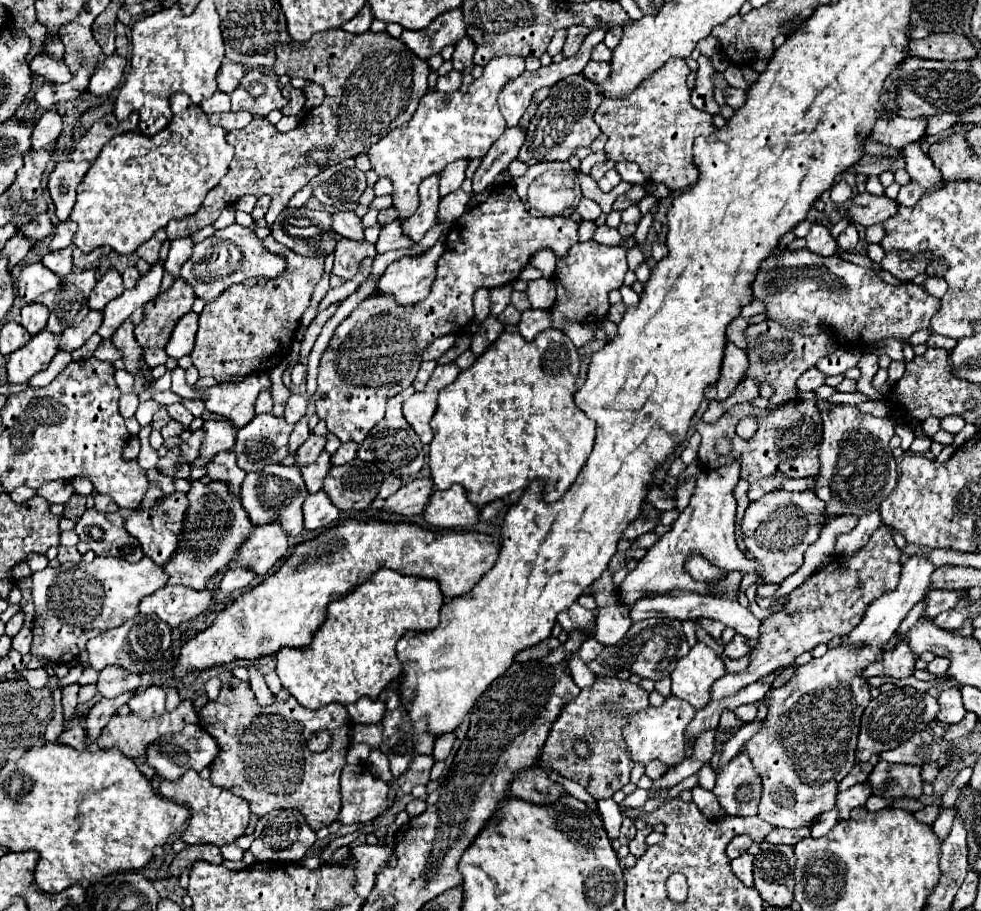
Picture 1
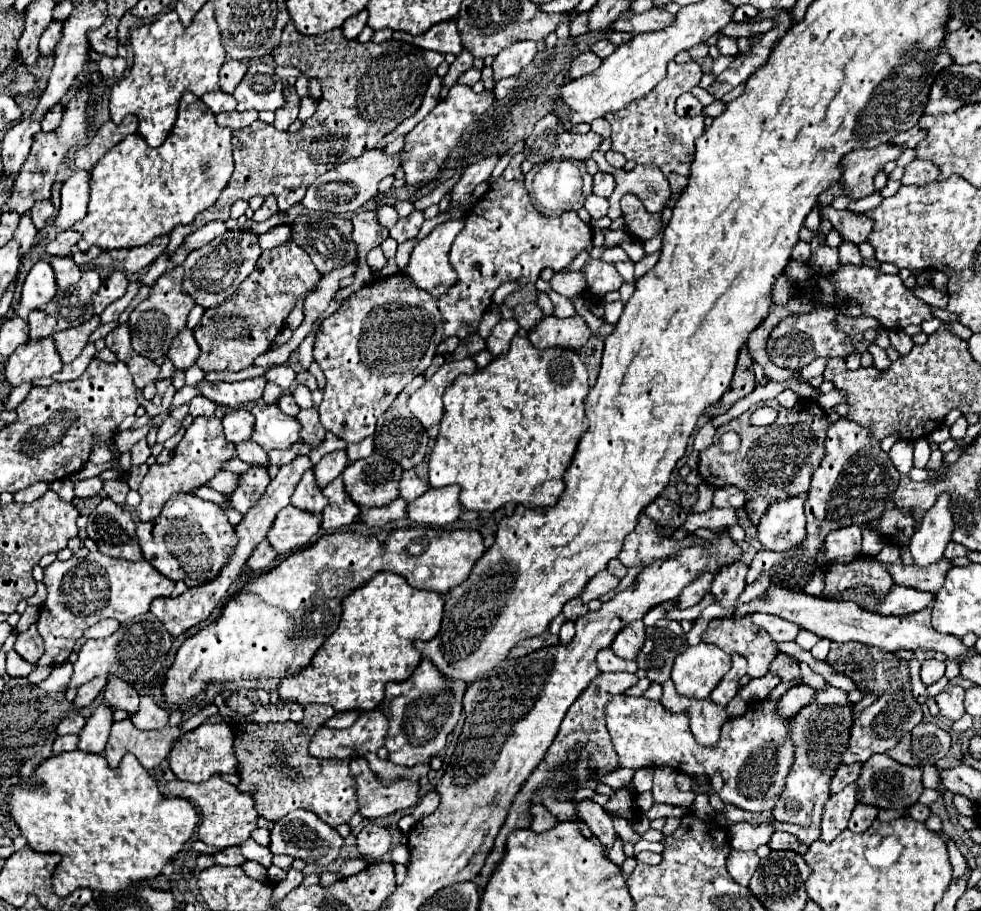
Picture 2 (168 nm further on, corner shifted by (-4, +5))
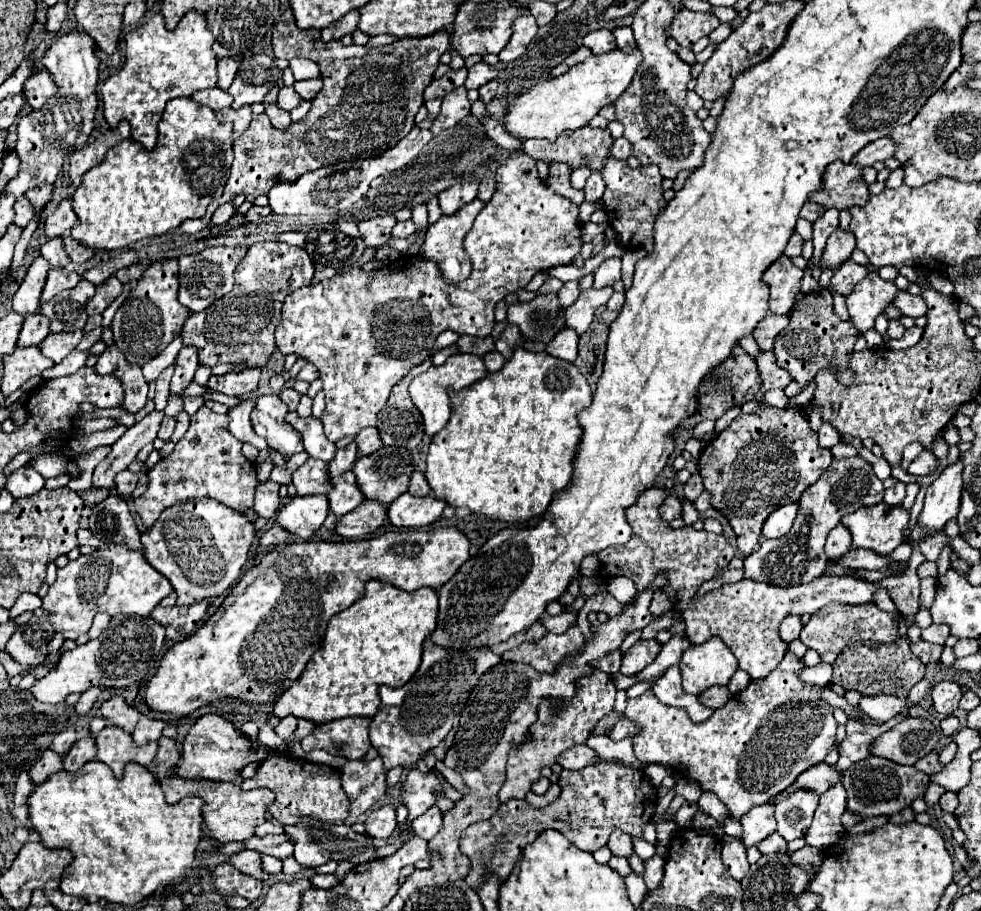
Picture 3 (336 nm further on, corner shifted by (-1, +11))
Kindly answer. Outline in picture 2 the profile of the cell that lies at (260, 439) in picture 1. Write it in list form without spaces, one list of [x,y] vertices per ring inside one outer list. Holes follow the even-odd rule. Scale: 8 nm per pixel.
[[[257,402],[251,408],[251,414],[257,418],[251,440],[257,442],[265,452],[271,452],[275,448],[287,450],[301,440],[301,426],[295,422],[293,416],[283,414],[275,404],[267,406],[265,402]]]

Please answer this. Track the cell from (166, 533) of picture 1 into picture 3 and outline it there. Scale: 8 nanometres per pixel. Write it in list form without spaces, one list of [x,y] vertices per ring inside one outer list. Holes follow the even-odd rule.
[[[212,498],[186,500],[166,508],[152,528],[142,532],[146,560],[164,574],[178,594],[178,606],[214,598],[226,592],[240,576],[254,540],[254,526],[244,516]]]

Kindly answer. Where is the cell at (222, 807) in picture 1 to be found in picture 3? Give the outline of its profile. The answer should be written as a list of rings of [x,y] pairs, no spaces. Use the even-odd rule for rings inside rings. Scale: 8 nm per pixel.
[[[168,776],[160,782],[162,792],[166,796],[166,802],[174,804],[182,800],[184,796],[198,796],[204,800],[202,806],[202,818],[206,824],[208,834],[226,844],[234,840],[246,840],[254,836],[254,828],[260,826],[266,820],[266,808],[274,802],[274,794],[268,788],[254,788],[254,790],[242,790],[240,784],[234,782],[214,782],[214,780],[184,780],[178,776]]]

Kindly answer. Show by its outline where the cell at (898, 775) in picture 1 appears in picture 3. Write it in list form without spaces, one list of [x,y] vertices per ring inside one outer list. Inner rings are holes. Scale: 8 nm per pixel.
[[[868,756],[866,760],[852,764],[842,776],[842,784],[848,792],[848,810],[852,810],[864,818],[880,816],[880,814],[892,816],[892,814],[904,810],[906,806],[912,804],[914,798],[924,796],[928,782],[930,782],[930,776],[920,772],[918,768],[902,766],[902,764],[896,764],[896,762],[880,758],[880,756]]]

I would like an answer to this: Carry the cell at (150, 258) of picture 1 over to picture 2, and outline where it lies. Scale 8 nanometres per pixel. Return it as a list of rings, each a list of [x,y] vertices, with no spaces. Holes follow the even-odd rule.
[[[161,236],[153,242],[149,242],[149,246],[143,246],[143,248],[137,248],[137,250],[129,250],[123,266],[127,272],[141,272],[143,268],[151,266],[153,260],[167,248],[167,242],[169,242],[169,236]]]

